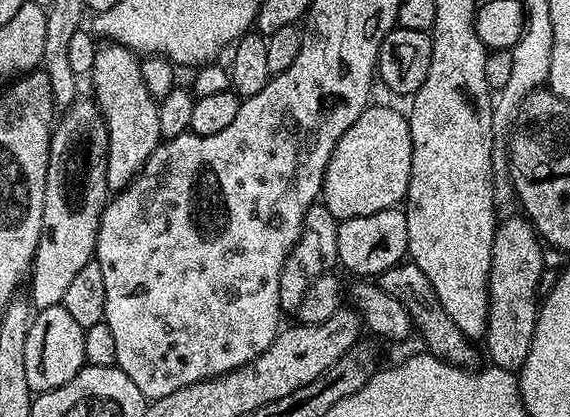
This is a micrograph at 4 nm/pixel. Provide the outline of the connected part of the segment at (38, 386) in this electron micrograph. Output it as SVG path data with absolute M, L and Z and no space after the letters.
M56 304L42 308L30 319L27 347L23 350L23 362L27 365L27 386L34 394L50 392L75 378L79 370L86 367L83 354L85 329L67 314L67 310Z

